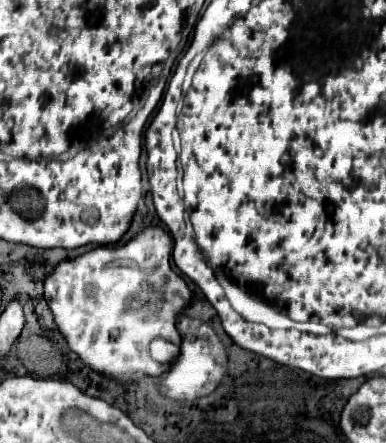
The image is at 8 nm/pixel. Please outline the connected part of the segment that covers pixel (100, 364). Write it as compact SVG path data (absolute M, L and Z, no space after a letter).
M152 226L124 248L98 248L66 260L46 278L44 292L56 324L66 336L70 350L92 370L120 382L130 382L138 372L158 376L166 370L166 364L152 360L148 346L158 336L180 345L182 337L174 322L190 302L186 282L170 268L170 252L170 236L162 228Z

